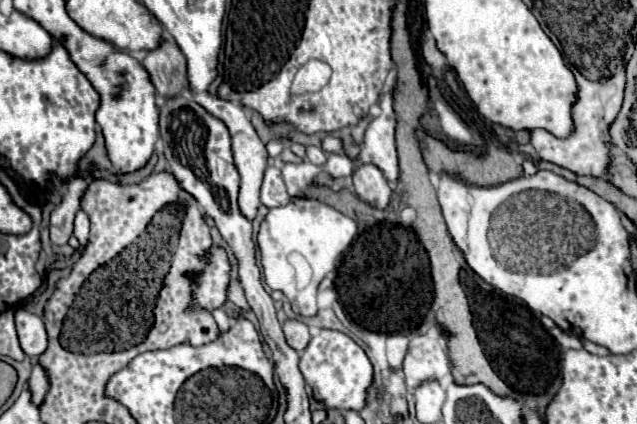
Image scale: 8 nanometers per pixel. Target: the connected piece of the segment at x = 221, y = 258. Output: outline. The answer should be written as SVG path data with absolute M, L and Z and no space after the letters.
M211 247L207 269L195 277L197 289L193 291L195 305L205 309L221 307L227 301L227 285L229 285L229 259L227 253L219 247Z

